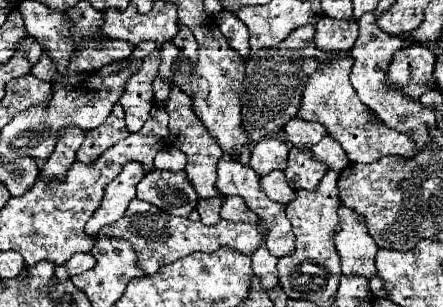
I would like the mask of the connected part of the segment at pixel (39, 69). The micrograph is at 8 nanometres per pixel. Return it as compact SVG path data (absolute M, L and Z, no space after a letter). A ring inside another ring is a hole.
M44 51L44 53L42 53L42 57L38 59L38 63L36 63L36 65L32 65L30 73L32 73L34 77L42 79L42 81L48 81L48 83L54 83L54 79L58 79L58 77L60 77L60 71L56 69L56 65L54 65L52 57L48 55L48 51Z

